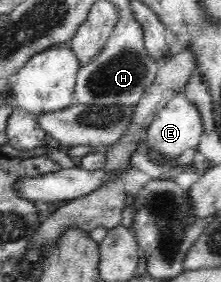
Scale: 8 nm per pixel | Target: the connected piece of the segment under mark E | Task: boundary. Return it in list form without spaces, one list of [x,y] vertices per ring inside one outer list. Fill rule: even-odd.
[[[174,97],[150,122],[147,136],[144,138],[145,148],[151,156],[165,158],[179,157],[184,150],[195,148],[203,133],[203,119],[198,107],[187,97]]]

